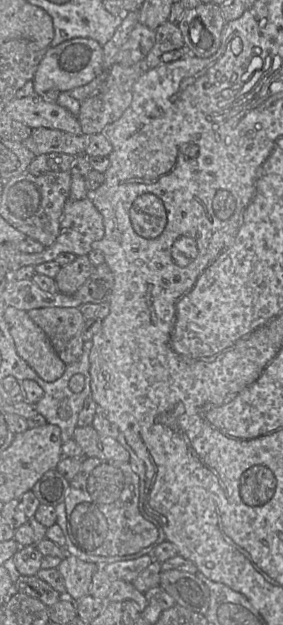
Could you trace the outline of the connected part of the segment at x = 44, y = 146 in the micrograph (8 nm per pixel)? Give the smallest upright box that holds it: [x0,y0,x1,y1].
[23,128,88,156]

